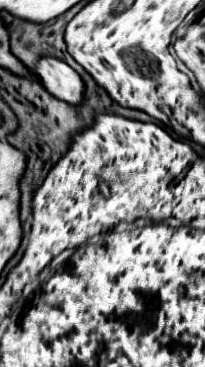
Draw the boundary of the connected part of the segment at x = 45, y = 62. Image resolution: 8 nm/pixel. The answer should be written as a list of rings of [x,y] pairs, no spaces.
[[[43,57],[35,67],[35,73],[41,77],[43,87],[61,101],[67,101],[69,105],[83,101],[83,79],[65,61]]]

